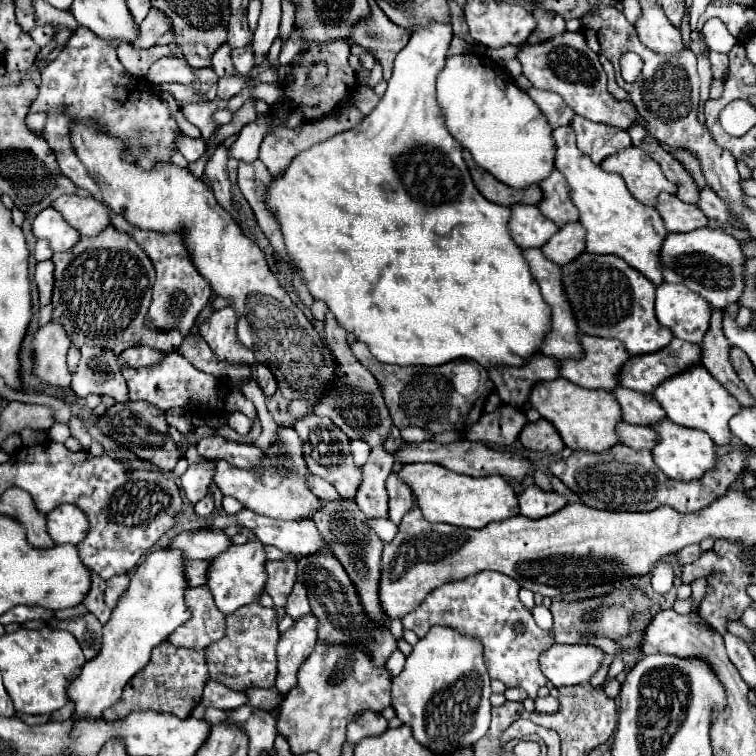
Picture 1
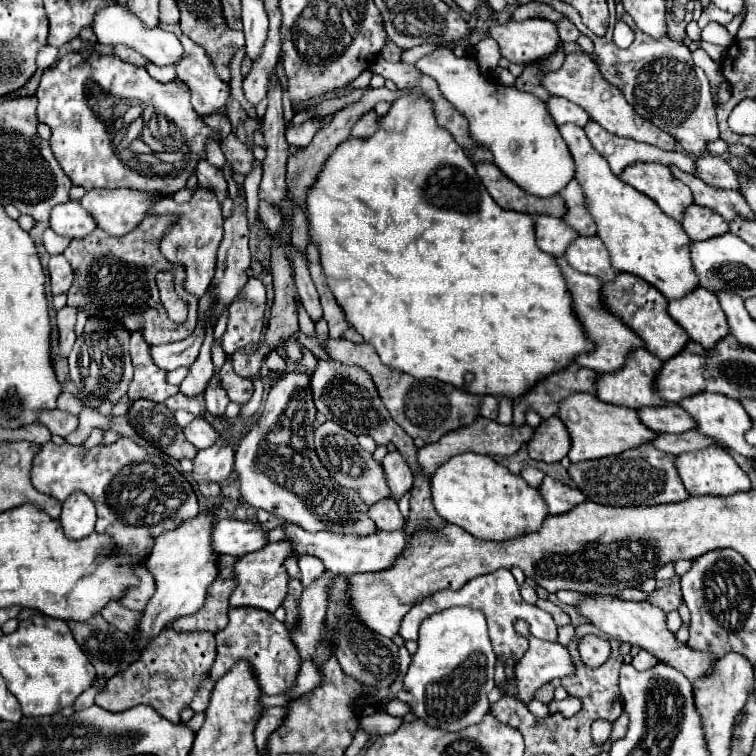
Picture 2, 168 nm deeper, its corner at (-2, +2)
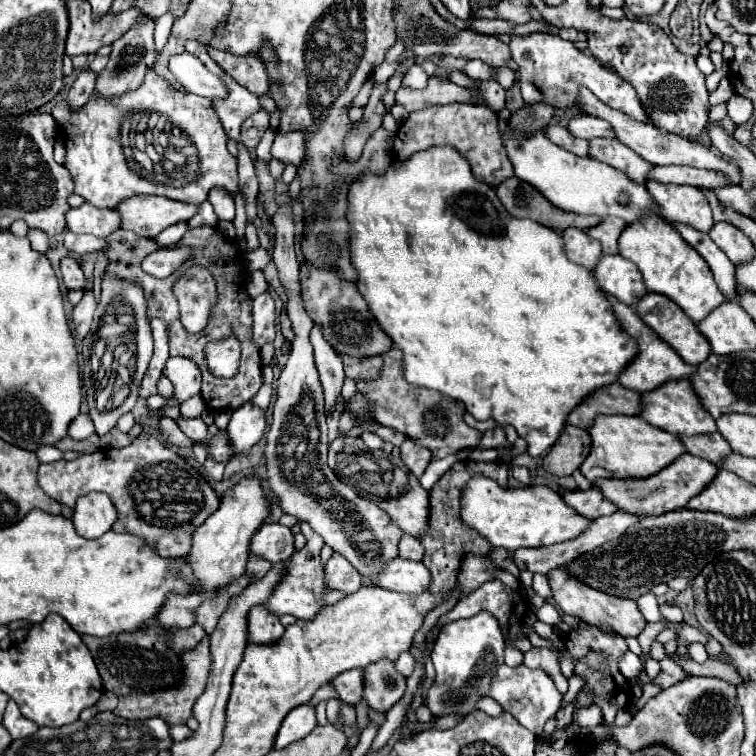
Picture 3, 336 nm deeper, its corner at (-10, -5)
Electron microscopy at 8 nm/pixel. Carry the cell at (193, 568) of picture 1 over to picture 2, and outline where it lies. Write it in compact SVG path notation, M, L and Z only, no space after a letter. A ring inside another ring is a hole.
M219 556L219 576L221 578L231 578L233 576L233 564L237 558L233 556Z

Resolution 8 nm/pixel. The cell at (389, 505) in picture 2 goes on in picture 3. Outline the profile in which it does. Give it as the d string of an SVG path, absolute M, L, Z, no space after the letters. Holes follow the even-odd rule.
M403 533L401 541L399 541L399 555L403 555L405 559L421 561L421 557L423 557L423 545L415 537Z

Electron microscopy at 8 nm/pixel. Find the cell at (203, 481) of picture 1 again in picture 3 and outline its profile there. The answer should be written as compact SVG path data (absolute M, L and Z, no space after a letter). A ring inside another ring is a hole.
M245 403L243 407L235 409L225 429L229 445L233 449L233 457L243 455L247 449L251 449L263 437L263 431L265 431L265 411L261 411L251 403Z

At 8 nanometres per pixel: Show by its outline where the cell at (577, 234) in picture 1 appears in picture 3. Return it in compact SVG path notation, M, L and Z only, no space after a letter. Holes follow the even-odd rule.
M603 255L593 269L593 277L605 293L615 295L621 303L635 305L647 293L639 269L621 255Z

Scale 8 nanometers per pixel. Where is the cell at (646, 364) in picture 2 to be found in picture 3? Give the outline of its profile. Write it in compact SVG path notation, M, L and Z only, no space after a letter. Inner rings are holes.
M671 379L657 387L655 391L641 393L641 409L639 415L643 421L647 421L653 427L659 427L669 433L685 433L685 435L697 435L697 433L713 433L717 431L715 419L699 407L699 399L695 399L695 391L691 391L691 383L687 379Z

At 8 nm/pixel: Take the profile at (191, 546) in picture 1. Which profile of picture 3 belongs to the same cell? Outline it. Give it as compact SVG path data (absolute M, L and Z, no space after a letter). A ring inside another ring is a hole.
M265 523L251 539L251 553L271 563L285 561L295 551L293 533L289 527L279 523Z

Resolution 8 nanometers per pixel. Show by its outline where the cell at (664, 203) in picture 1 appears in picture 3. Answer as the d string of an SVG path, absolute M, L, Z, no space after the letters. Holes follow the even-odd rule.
M715 223L709 231L709 237L717 243L717 247L733 261L739 263L743 259L755 257L755 249L747 235L743 235L737 227L731 227L731 223Z

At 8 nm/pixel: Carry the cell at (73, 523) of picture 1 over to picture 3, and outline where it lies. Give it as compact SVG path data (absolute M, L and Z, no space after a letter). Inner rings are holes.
M91 493L77 499L73 525L85 539L97 539L111 529L117 519L117 511L105 493Z

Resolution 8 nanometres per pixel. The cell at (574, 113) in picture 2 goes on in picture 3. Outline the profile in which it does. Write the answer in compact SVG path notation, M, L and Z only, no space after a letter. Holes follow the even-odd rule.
M577 113L575 117L569 119L567 129L581 139L595 139L595 137L615 137L615 133L611 131L611 125L607 121L601 121L597 117L585 115L585 113Z

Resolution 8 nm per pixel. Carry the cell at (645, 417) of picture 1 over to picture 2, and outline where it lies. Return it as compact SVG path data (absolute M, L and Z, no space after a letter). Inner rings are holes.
M679 404L643 408L639 410L639 418L647 428L659 434L683 434L695 428L695 420L691 420L691 416L687 416L687 412L683 412Z

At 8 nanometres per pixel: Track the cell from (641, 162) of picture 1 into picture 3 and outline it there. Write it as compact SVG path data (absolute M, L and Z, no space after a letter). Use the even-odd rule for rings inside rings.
M647 181L645 187L659 205L659 215L671 223L689 225L697 231L709 231L713 227L715 221L711 217L711 207L697 187L659 181Z

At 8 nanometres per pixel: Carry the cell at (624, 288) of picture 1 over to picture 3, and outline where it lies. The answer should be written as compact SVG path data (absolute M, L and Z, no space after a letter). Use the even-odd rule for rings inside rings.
M645 293L637 305L635 305L641 321L645 325L649 325L665 343L671 345L671 349L689 365L699 365L707 359L707 355L711 353L711 347L707 343L707 339L697 331L697 327L693 325L693 321L667 297L659 295L659 293Z

